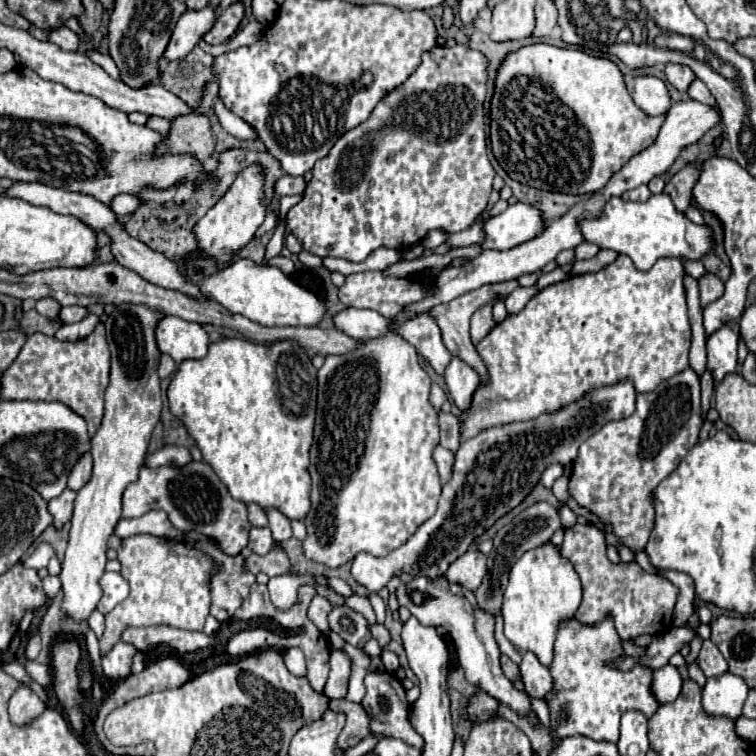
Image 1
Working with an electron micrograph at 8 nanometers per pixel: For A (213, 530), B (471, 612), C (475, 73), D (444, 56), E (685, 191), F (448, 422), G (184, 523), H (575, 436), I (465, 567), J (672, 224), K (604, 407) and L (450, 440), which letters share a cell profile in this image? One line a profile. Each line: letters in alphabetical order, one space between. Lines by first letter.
A G
B
C D
E
F L
H K
I
J

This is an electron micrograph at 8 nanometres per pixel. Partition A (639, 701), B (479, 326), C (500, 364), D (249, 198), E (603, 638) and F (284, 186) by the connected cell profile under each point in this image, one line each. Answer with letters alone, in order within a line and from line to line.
A E
B
C
D
F

